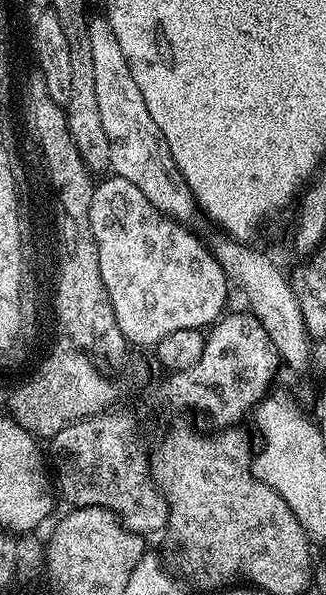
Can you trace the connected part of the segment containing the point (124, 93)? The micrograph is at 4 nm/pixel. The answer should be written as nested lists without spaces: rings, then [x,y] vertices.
[[[89,17],[90,49],[94,64],[94,96],[98,99],[98,113],[102,119],[102,129],[110,140],[110,170],[122,180],[130,180],[154,208],[181,224],[187,223],[192,213],[197,213],[196,198],[178,172],[168,150],[168,142],[162,136],[146,100],[142,100],[142,91],[130,73],[130,64],[122,56],[122,47],[114,37],[114,28],[110,28],[107,17]]]

